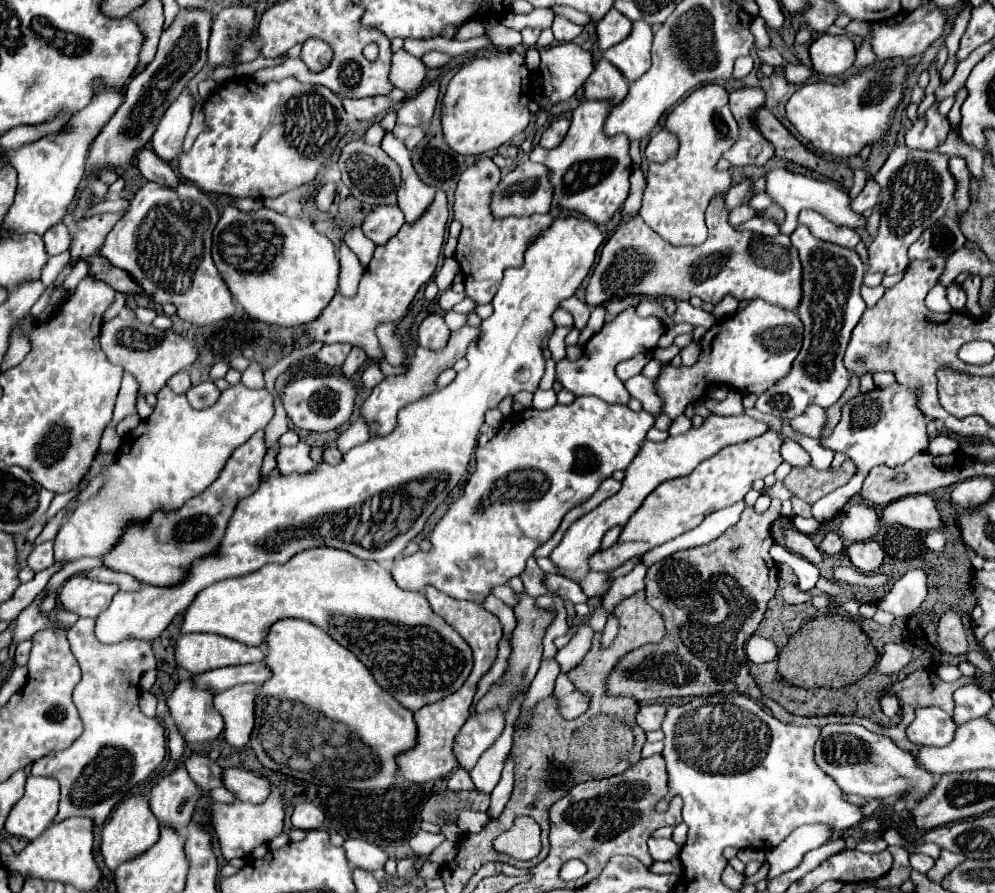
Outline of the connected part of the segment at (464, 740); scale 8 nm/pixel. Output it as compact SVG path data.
M500 710L468 718L454 742L454 756L458 764L466 770L472 770L482 752L500 736L502 730L504 716Z

